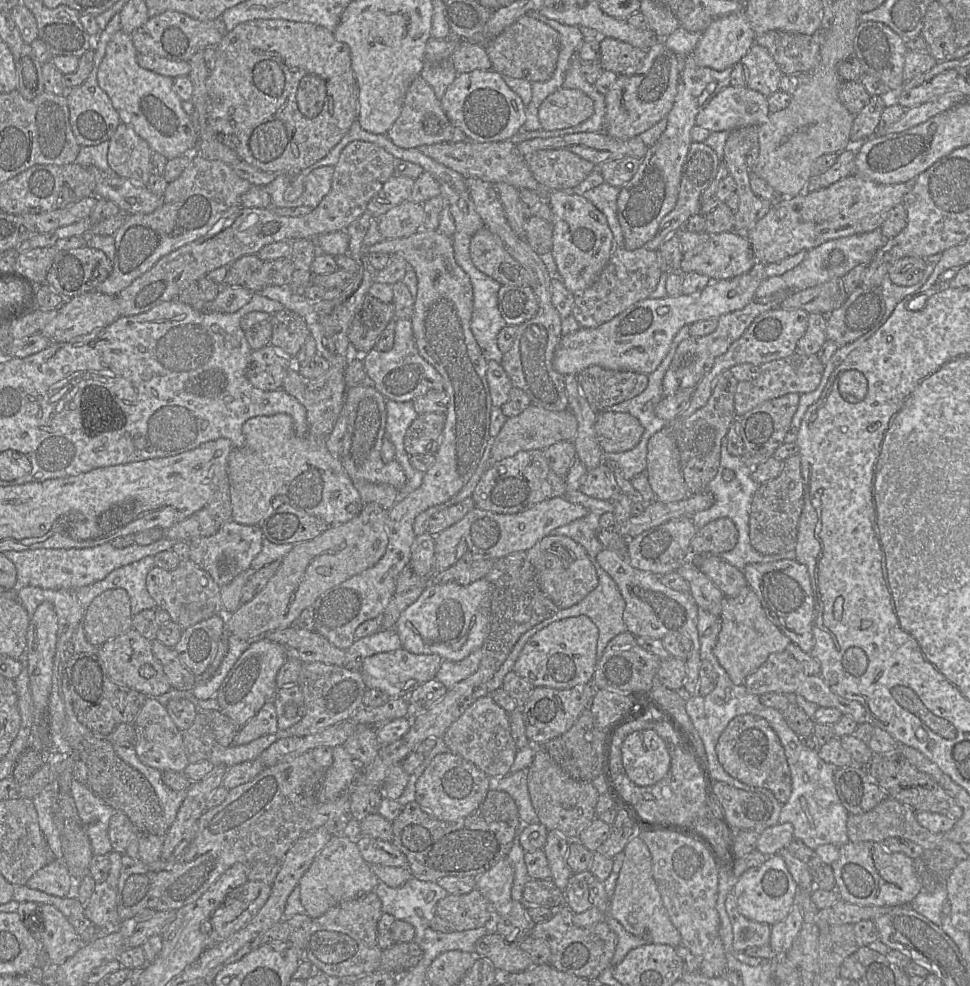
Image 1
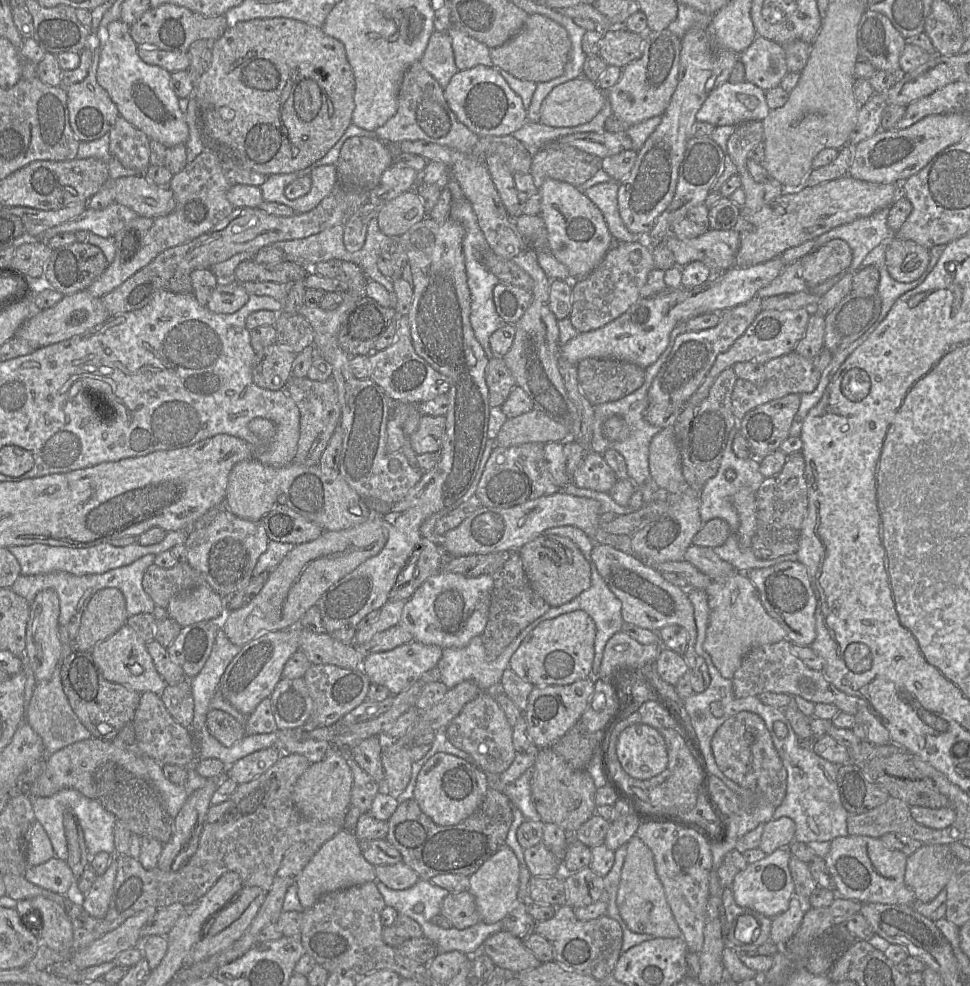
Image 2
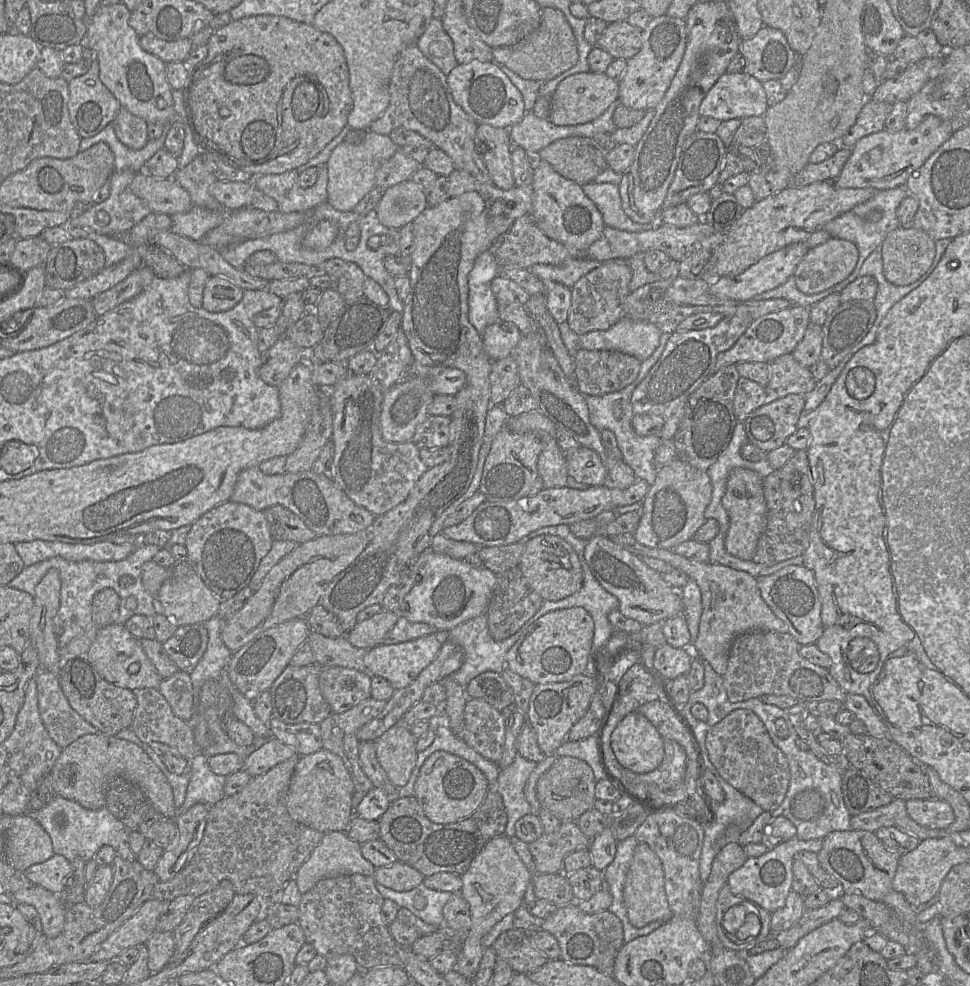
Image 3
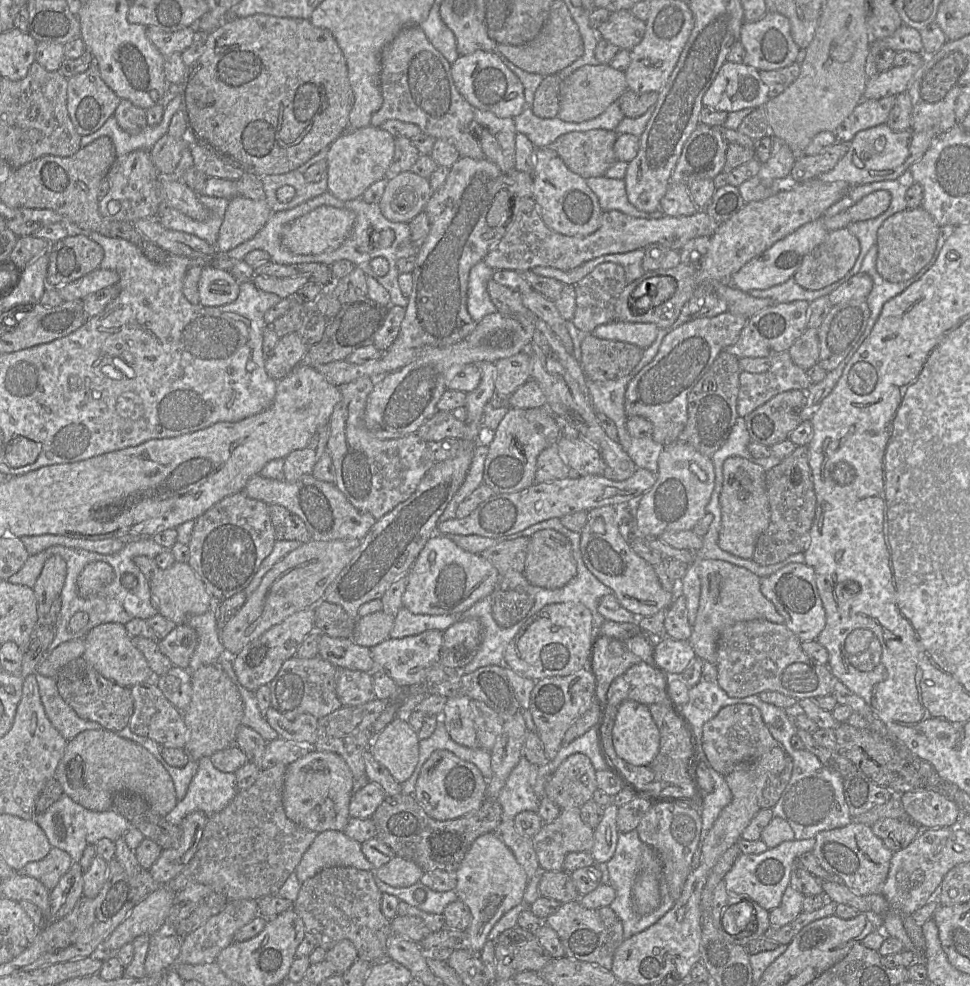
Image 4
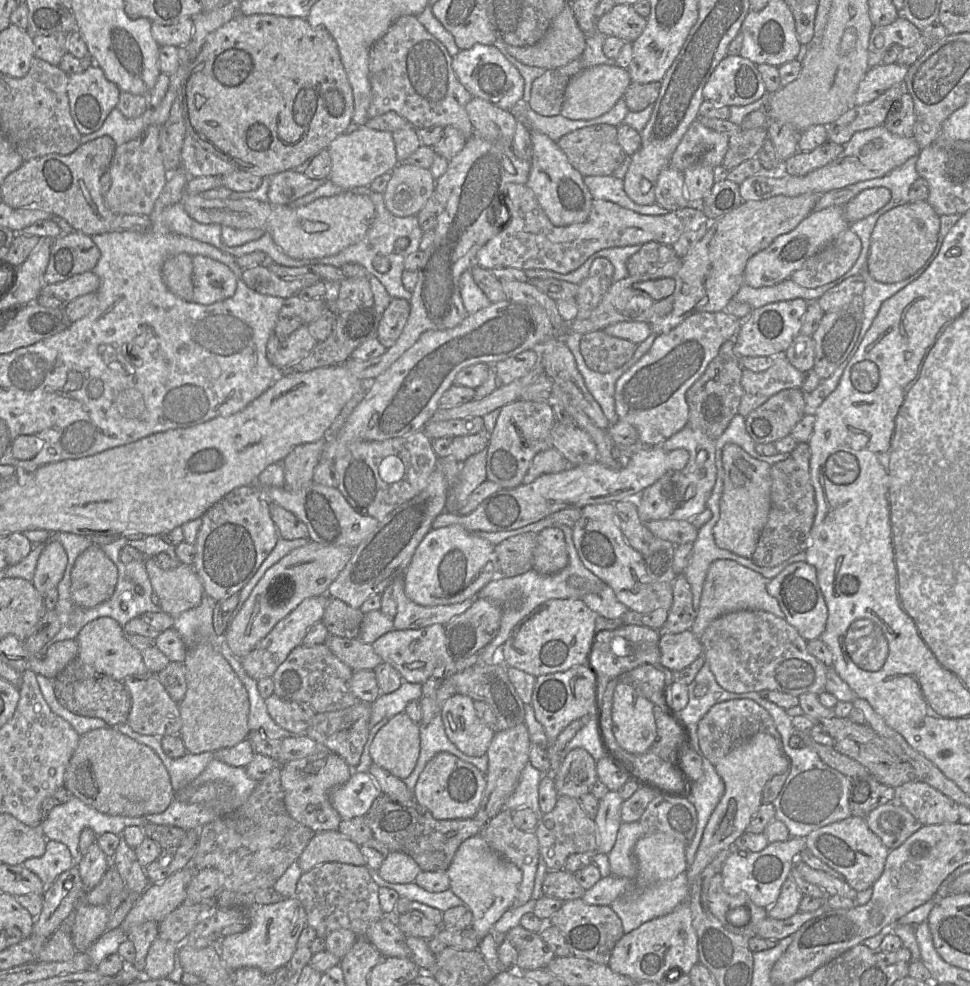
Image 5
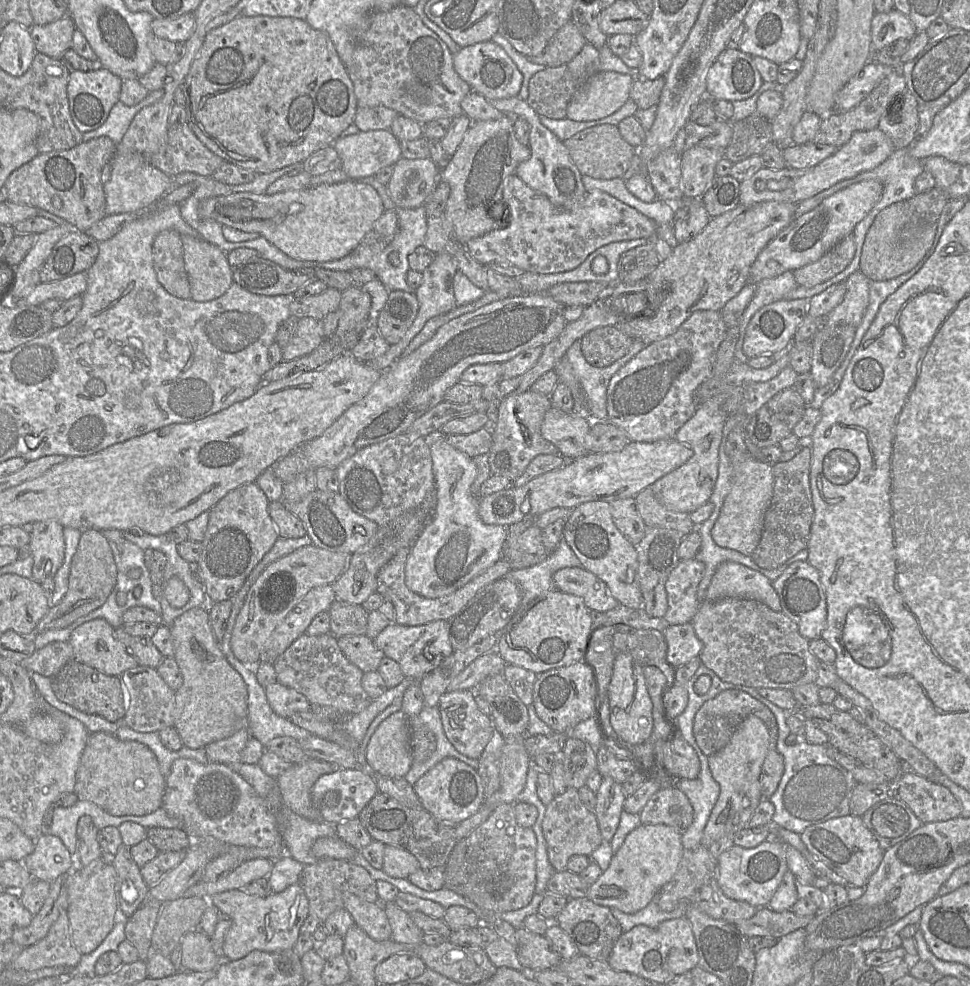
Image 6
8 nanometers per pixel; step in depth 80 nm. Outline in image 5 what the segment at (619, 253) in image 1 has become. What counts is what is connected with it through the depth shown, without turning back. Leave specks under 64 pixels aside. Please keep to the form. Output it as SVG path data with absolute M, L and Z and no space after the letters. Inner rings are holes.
M597 258L594 260L589 275L578 284L578 292L575 297L578 304L576 319L586 319L591 315L614 283L613 273L614 267L608 259Z

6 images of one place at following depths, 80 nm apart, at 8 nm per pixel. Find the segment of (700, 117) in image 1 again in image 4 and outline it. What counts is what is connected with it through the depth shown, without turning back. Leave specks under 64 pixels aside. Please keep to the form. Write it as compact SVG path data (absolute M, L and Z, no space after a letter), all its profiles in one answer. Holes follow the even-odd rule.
M726 61L721 66L711 86L705 92L702 104L717 111L730 113L747 108L764 107L768 100L768 87L762 82L758 70L744 63Z

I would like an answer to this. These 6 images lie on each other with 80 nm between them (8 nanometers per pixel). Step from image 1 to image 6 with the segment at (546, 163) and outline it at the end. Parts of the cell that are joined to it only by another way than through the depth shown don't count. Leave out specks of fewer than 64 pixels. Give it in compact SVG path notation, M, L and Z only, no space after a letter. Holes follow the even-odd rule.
M600 124L583 129L563 143L581 175L597 179L622 178L638 149L627 143L622 138L618 126L613 124Z

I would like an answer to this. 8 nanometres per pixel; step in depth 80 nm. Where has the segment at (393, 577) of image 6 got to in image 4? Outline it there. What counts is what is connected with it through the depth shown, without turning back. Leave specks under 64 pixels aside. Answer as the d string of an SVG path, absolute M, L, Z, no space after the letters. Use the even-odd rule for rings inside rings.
M404 606L394 617L394 624L389 633L391 638L403 638L420 634L427 630L445 631L459 620L460 614L428 615L413 614Z

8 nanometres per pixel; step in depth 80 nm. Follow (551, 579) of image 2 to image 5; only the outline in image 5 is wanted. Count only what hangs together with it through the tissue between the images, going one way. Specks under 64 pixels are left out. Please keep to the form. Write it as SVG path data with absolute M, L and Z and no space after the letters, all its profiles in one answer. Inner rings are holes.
M550 527L537 533L532 569L543 575L550 575L560 572L567 564L568 555L563 531L558 527Z

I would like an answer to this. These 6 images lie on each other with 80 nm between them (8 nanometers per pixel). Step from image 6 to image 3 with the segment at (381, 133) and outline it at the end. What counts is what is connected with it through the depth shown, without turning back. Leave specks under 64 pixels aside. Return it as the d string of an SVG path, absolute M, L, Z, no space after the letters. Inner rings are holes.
M367 130L365 139L358 145L345 141L338 144L326 162L328 168L327 202L339 211L353 211L360 200L375 186L377 169L389 160L398 148L390 136L371 130Z

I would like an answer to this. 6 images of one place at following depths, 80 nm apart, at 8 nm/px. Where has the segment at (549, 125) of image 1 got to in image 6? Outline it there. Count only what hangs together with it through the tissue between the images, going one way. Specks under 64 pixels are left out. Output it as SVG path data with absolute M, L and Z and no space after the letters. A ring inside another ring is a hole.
M597 72L573 94L566 117L574 121L590 121L614 113L629 99L634 80L630 74Z

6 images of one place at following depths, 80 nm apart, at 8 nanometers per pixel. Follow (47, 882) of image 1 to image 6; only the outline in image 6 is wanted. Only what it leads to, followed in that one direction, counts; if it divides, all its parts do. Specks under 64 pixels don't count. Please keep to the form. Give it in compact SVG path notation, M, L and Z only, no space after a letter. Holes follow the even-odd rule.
M44 832L35 840L35 848L25 857L23 864L34 879L53 882L68 873L72 861L62 840Z

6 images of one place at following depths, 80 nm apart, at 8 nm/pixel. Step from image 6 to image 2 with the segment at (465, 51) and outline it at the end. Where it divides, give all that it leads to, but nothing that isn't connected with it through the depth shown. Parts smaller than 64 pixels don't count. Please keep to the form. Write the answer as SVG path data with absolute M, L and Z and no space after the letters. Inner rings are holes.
M493 66L458 70L444 89L444 96L457 119L479 137L511 135L527 121L521 97Z

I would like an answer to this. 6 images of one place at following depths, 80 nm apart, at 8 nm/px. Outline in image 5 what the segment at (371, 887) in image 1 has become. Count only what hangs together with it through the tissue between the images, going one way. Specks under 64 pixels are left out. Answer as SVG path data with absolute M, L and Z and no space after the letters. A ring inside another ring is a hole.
M338 830L315 833L298 859L303 873L327 862L340 862L355 866L367 865L360 847Z

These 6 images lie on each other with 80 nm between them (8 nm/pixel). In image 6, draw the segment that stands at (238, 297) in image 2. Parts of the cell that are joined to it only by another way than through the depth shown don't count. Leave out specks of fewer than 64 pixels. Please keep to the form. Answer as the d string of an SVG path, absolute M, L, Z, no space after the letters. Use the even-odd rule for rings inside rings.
M180 236L191 299L204 302L223 295L233 283L226 253L200 236Z

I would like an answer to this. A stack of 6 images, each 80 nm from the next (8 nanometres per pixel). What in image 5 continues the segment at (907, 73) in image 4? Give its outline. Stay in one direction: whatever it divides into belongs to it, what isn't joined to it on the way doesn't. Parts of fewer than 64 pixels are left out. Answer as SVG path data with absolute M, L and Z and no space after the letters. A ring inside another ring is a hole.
M898 63L870 68L858 86L855 105L869 103L891 87L904 84L907 73L908 67Z

